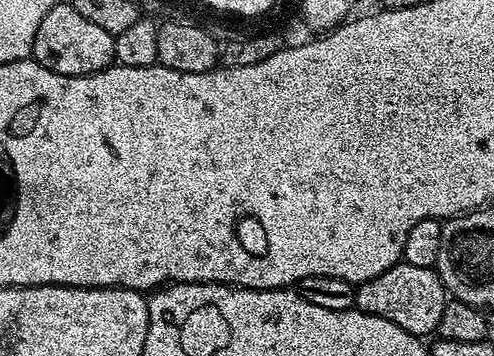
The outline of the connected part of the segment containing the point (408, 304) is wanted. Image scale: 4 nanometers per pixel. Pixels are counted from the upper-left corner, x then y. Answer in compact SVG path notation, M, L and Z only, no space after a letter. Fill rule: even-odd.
M404 261L379 273L379 277L371 277L355 291L356 310L383 317L383 321L391 321L399 325L399 329L407 329L407 333L418 337L426 337L425 335L429 334L432 336L436 332L446 302L446 289L434 268L411 265Z

